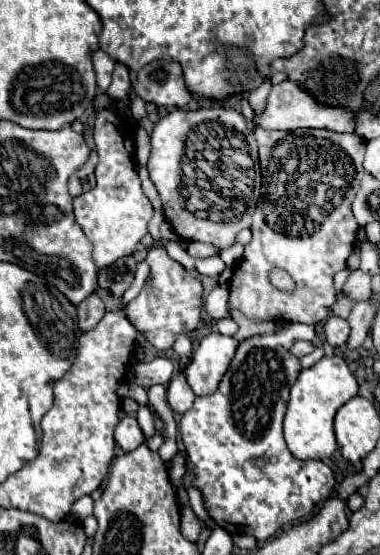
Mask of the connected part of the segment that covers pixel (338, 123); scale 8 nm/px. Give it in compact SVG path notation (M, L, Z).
M282 81L280 85L272 85L266 107L262 113L254 113L252 125L262 127L266 131L272 131L272 129L294 131L298 127L312 127L312 129L326 127L326 129L338 131L338 133L354 133L354 113L346 111L346 109L336 109L336 107L322 107L320 103L314 101L312 95L306 95L306 91L302 91L302 87L298 87L298 83Z

